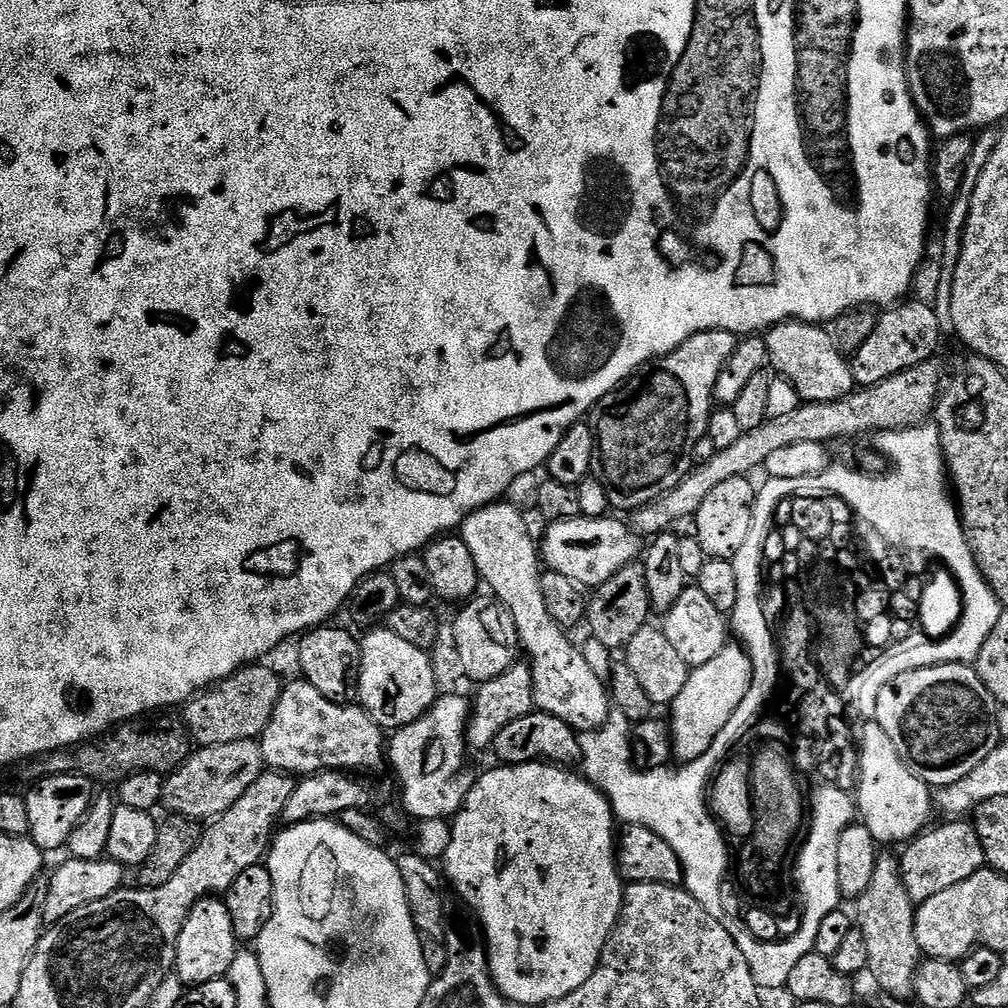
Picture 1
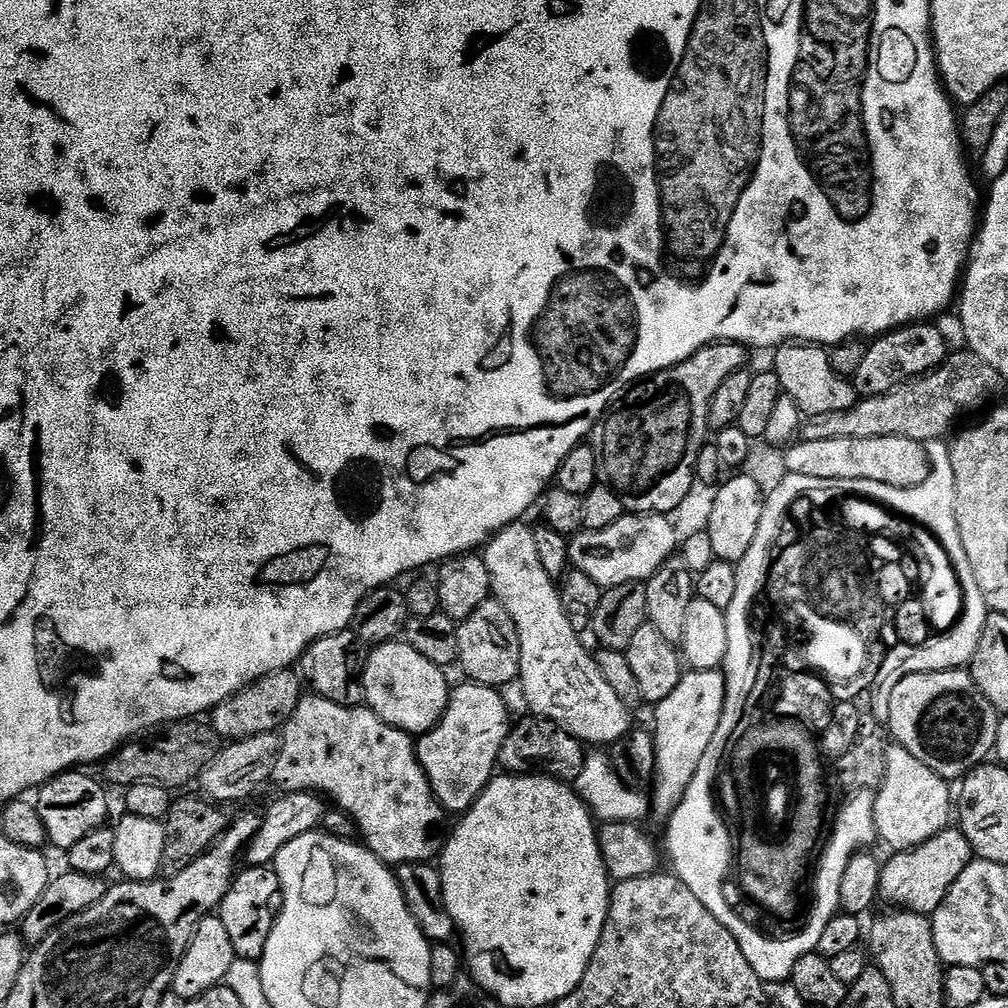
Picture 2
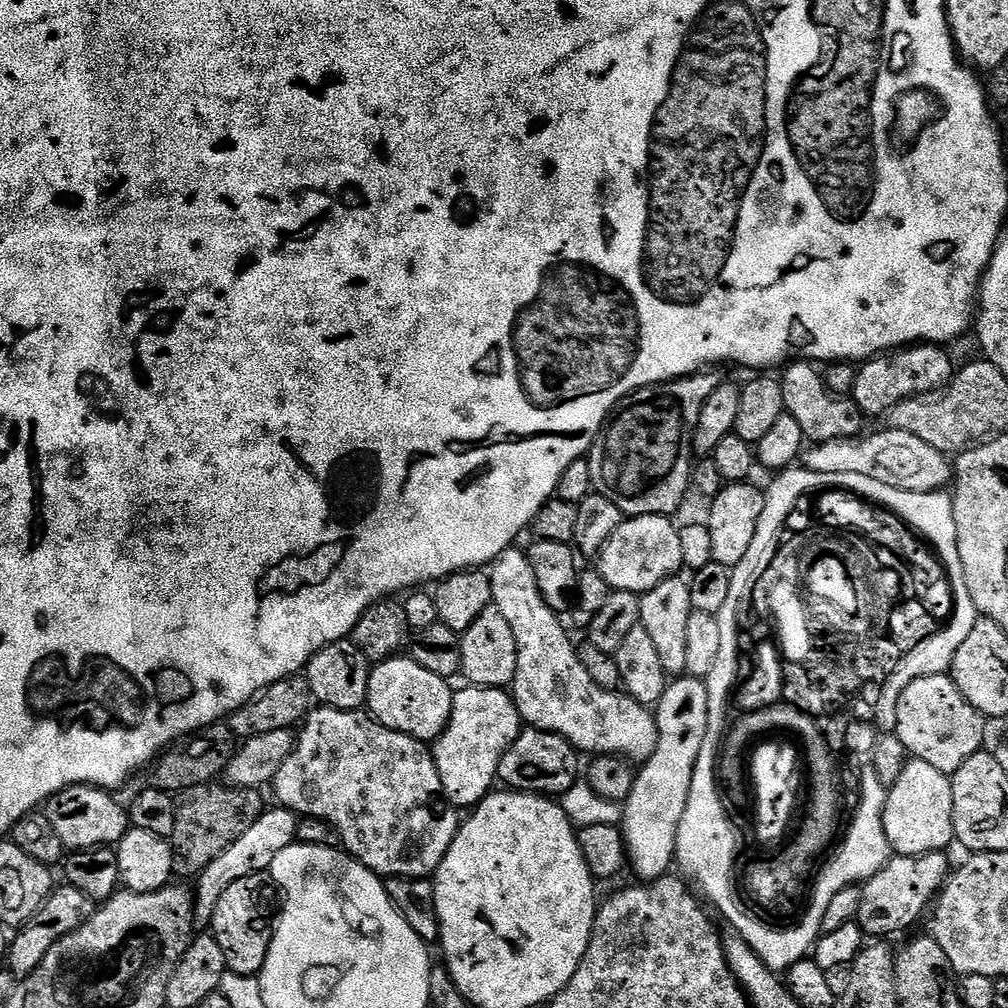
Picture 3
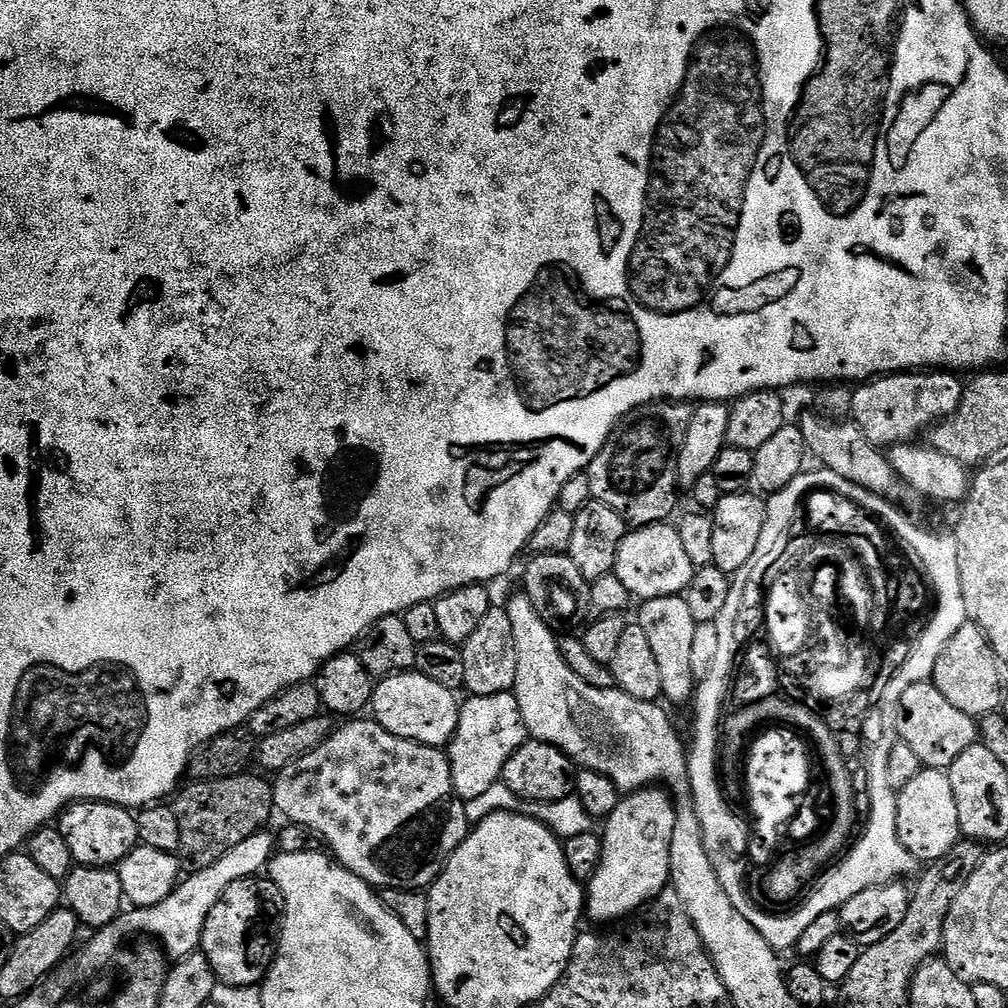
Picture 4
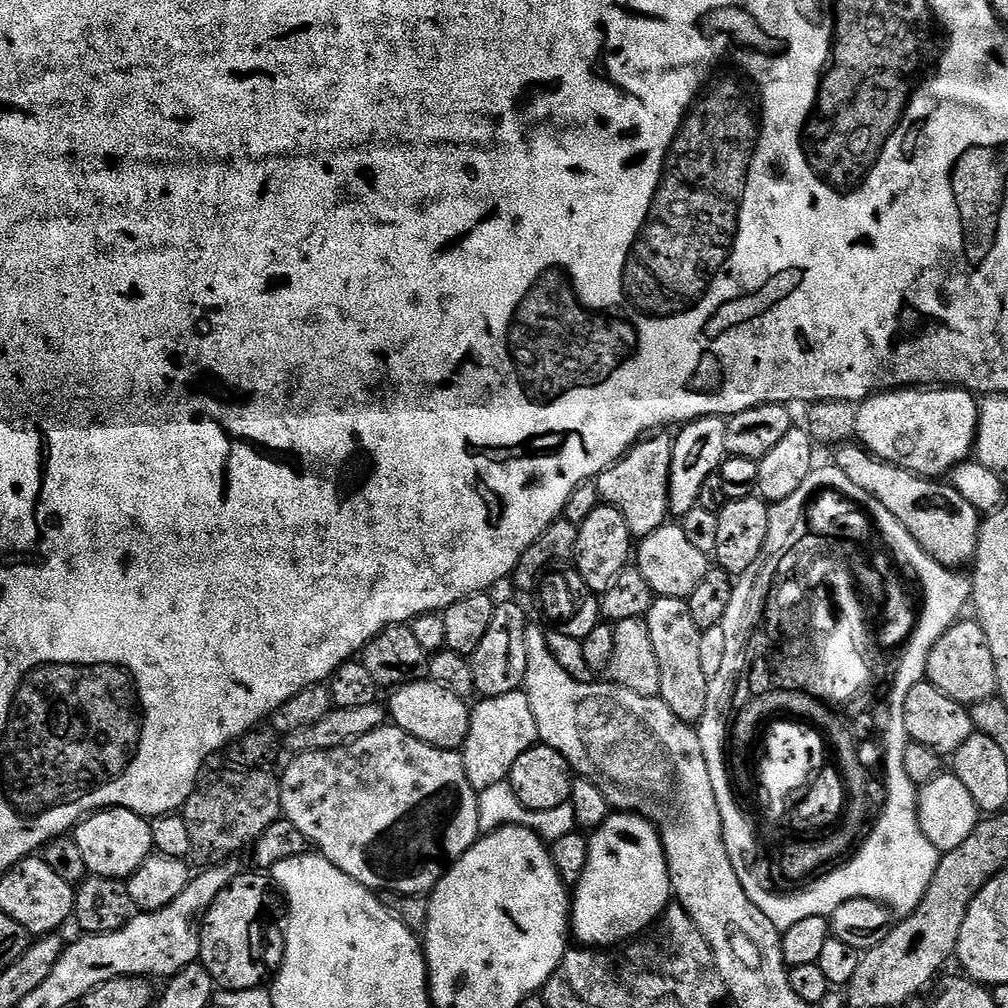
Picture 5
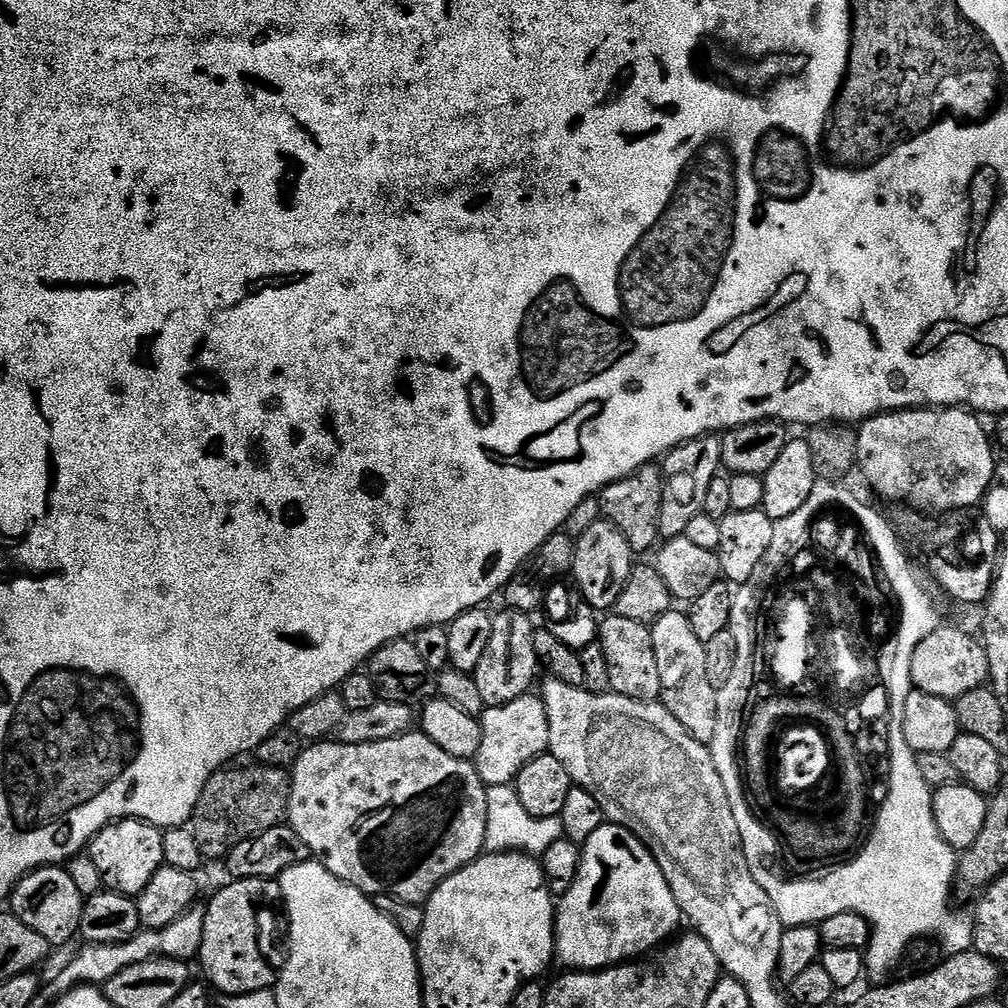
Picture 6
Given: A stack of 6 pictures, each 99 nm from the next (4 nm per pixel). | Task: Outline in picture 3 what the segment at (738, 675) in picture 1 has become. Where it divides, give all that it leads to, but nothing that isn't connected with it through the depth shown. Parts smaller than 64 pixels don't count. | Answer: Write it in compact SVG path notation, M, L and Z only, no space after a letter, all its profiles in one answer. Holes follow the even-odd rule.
M683 675L673 679L666 694L654 706L659 740L654 754L643 761L636 773L634 790L624 801L622 831L628 846L628 863L641 881L656 880L669 875L676 858L676 839L682 814L686 814L686 802L690 798L690 786L698 758L702 754L702 742L708 729L710 698L707 683L701 677Z

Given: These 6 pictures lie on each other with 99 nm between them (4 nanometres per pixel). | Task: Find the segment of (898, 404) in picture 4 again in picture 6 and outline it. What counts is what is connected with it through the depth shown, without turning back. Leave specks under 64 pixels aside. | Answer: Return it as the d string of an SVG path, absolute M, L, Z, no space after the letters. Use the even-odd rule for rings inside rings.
M961 406L959 408L901 408L895 412L881 412L879 416L872 416L859 425L856 437L858 438L858 450L856 451L856 463L858 472L864 475L864 480L884 500L893 500L896 504L909 504L920 512L932 512L935 508L940 510L972 510L983 501L989 488L993 487L996 476L996 456L992 453L993 441L990 432L984 429L984 424L977 413Z

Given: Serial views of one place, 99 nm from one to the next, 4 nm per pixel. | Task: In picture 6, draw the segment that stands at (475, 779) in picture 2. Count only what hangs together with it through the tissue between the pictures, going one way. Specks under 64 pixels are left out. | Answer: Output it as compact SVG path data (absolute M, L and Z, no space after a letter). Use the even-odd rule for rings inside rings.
M529 694L514 698L514 702L506 702L502 706L485 707L478 719L482 740L474 763L476 773L485 786L512 784L526 762L548 752L550 724L546 718L544 701L539 695Z

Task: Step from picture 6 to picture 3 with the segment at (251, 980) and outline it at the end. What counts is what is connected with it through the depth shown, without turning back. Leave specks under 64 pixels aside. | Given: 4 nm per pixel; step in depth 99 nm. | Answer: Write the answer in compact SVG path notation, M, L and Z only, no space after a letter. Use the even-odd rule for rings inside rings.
M263 875L247 876L222 893L222 902L214 910L210 921L211 935L216 937L226 954L228 971L236 972L239 976L256 976L264 968L266 954L272 945L274 920L267 916L260 908L251 908L248 904L228 904L231 900L260 900L264 896Z

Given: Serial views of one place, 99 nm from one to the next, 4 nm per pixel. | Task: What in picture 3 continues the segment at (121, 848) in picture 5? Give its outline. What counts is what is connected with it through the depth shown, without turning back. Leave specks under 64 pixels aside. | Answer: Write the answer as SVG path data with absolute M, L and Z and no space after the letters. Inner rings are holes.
M75 784L55 792L43 805L42 813L54 826L65 849L81 852L87 848L106 848L120 843L128 833L130 821L128 809L115 800L111 791L93 788L91 784Z

